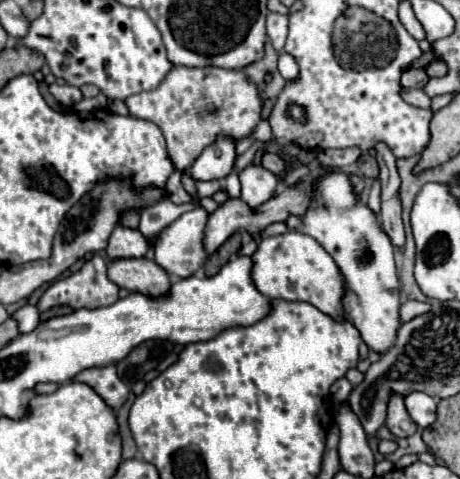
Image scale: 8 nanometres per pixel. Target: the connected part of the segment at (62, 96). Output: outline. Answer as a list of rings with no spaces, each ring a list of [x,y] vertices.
[[[51,84],[49,86],[49,92],[55,96],[55,100],[63,106],[73,106],[75,102],[79,102],[83,96],[81,96],[81,90],[75,88],[75,86],[69,86],[69,84]]]

